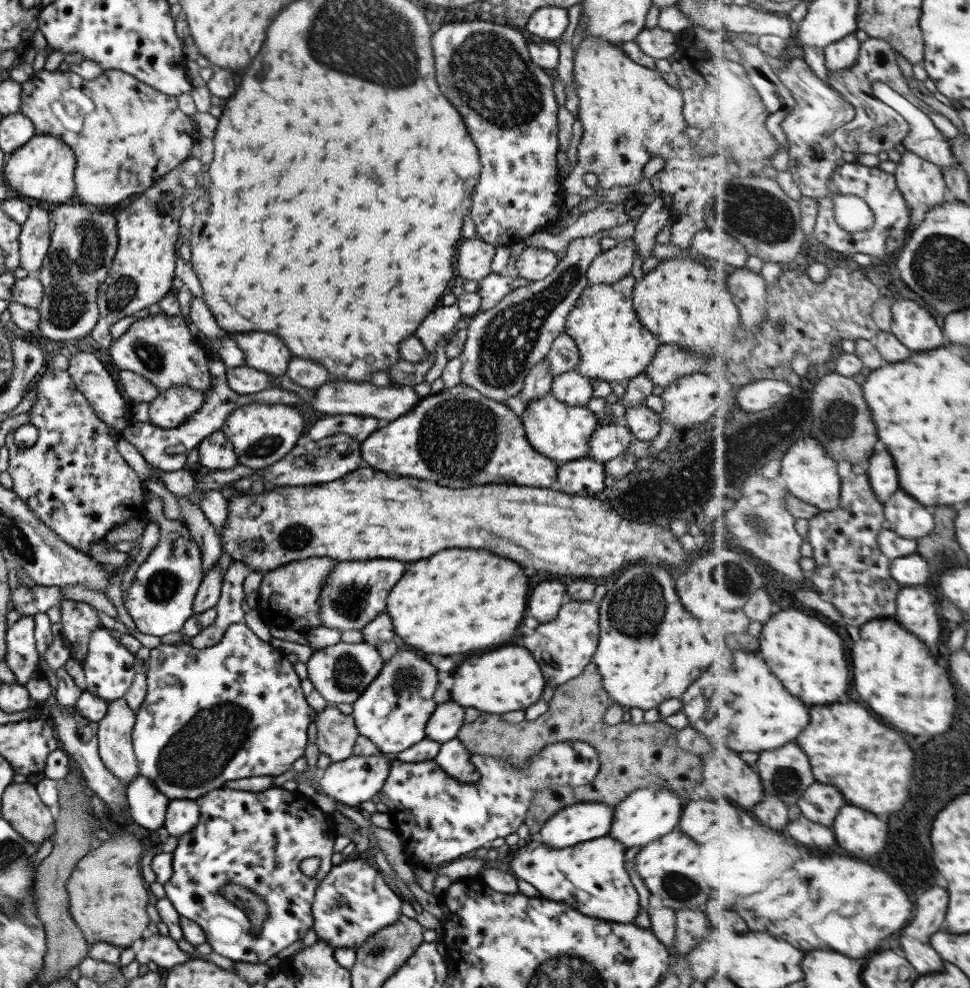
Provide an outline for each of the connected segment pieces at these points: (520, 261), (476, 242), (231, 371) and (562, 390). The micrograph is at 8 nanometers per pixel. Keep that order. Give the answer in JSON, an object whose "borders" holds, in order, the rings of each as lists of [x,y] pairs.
{"borders":[[[[528,246],[516,258],[516,277],[537,282],[546,279],[556,269],[556,253],[538,247]]],[[[474,236],[466,239],[458,250],[458,276],[468,281],[480,282],[491,273],[495,247]]],[[[244,365],[241,367],[227,368],[228,386],[239,395],[254,394],[266,390],[274,375]]],[[[574,369],[553,377],[552,394],[570,408],[587,406],[593,397],[591,380]]]]}

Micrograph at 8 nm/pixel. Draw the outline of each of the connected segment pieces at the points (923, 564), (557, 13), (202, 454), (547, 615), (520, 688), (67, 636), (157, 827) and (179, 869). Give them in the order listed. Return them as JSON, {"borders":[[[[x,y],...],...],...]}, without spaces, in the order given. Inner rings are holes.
{"borders":[[[[919,552],[914,553],[893,561],[892,574],[904,587],[926,584],[932,576],[931,563]]],[[[542,7],[536,9],[524,26],[525,33],[532,40],[544,40],[556,43],[568,28],[567,9],[560,7]]],[[[221,430],[204,438],[197,446],[197,451],[199,462],[209,469],[228,470],[239,464],[233,444]]],[[[544,582],[534,588],[528,602],[528,614],[534,616],[540,623],[554,620],[566,599],[567,590],[564,584]]],[[[504,646],[496,652],[482,654],[478,658],[468,658],[462,666],[458,666],[456,684],[452,688],[452,700],[464,708],[476,708],[493,715],[514,710],[525,711],[541,699],[546,685],[540,665],[532,658],[532,654],[522,646]]],[[[63,599],[61,619],[57,630],[62,635],[72,658],[83,662],[92,633],[103,625],[99,621],[99,612],[84,601]]],[[[142,776],[136,777],[126,786],[126,796],[131,819],[148,832],[162,832],[168,803],[152,782]]],[[[222,787],[212,790],[204,794],[200,799],[196,800],[199,803],[199,822],[191,832],[184,833],[178,839],[178,844],[173,856],[173,873],[172,878],[164,885],[166,890],[166,898],[172,902],[178,914],[182,917],[189,918],[199,924],[205,932],[207,943],[213,948],[213,951],[220,956],[226,956],[230,960],[236,962],[246,962],[250,964],[258,964],[266,962],[274,956],[277,956],[280,951],[286,947],[290,947],[297,940],[302,940],[304,935],[313,928],[312,903],[316,887],[321,884],[324,877],[330,872],[332,867],[331,858],[333,854],[334,841],[338,838],[338,827],[331,815],[322,812],[312,803],[312,799],[304,794],[288,792],[283,787],[271,787],[265,792],[246,792],[242,790],[231,790],[230,788]],[[306,858],[320,858],[321,865],[318,873],[314,877],[304,875],[300,871],[300,862]]]]}

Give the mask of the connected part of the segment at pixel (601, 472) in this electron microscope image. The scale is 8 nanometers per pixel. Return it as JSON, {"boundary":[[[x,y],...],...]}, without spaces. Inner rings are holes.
{"boundary":[[[592,457],[558,464],[557,480],[560,491],[569,495],[596,496],[604,487],[605,463]]]}

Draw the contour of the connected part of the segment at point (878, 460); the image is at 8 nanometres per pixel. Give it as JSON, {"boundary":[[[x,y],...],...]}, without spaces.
{"boundary":[[[888,448],[876,450],[876,456],[872,458],[872,468],[869,468],[869,475],[872,484],[875,485],[875,491],[884,502],[890,500],[900,488],[900,472]]]}

